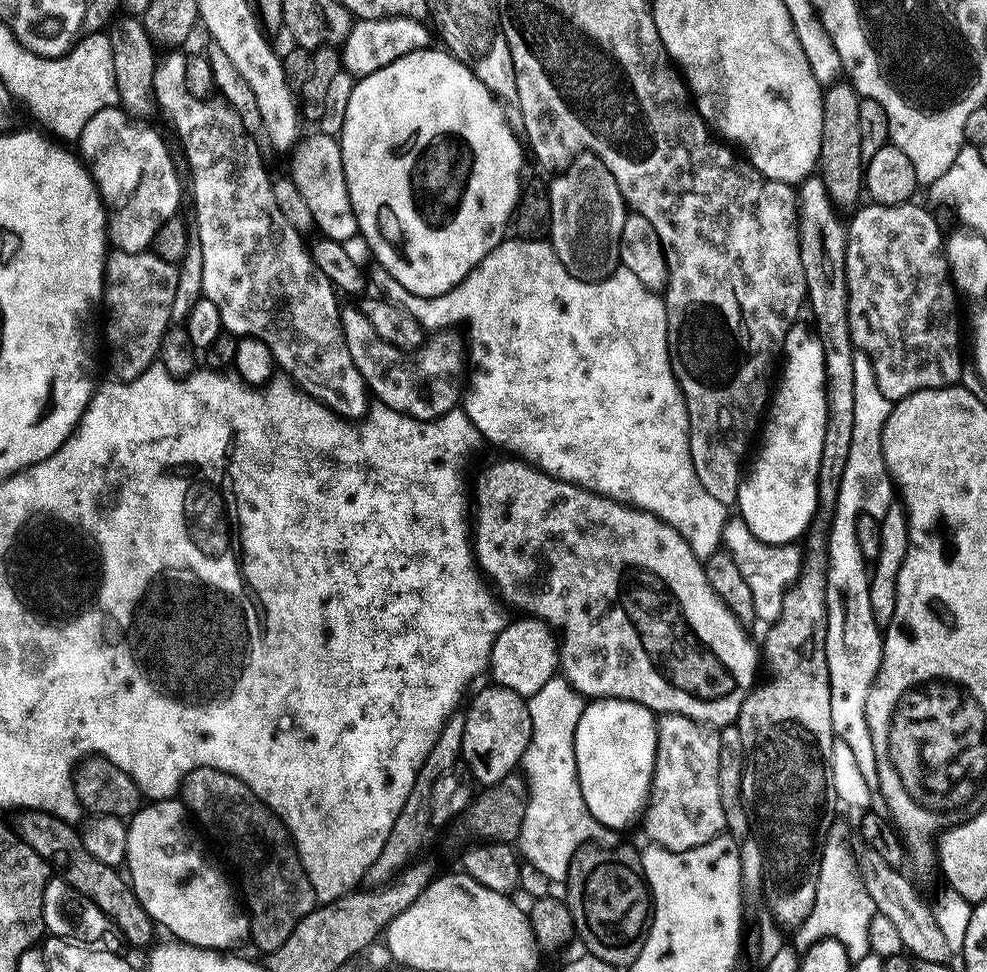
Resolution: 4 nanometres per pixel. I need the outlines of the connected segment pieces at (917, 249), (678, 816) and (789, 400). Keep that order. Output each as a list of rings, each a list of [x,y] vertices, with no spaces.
[[[916,202],[894,206],[869,203],[867,207],[861,207],[852,224],[850,220],[847,225],[848,249],[844,269],[848,279],[848,325],[852,343],[868,355],[878,390],[882,390],[887,400],[904,400],[910,394],[927,388],[951,388],[961,379],[962,356],[954,356],[952,352],[944,352],[942,356],[934,352],[938,346],[930,340],[928,332],[924,338],[918,336],[918,332],[924,332],[926,324],[930,324],[926,312],[928,298],[918,298],[918,284],[934,284],[934,290],[942,288],[942,264],[948,264],[945,237],[940,237],[935,218],[926,209],[919,208]]]
[[[685,716],[659,717],[656,774],[642,817],[644,832],[655,847],[671,852],[694,850],[725,831],[722,798],[718,798],[719,749],[719,739],[707,727]]]
[[[793,326],[788,332],[788,336],[784,339],[782,349],[782,364],[784,360],[784,373],[780,376],[780,385],[775,385],[774,391],[770,396],[770,403],[766,409],[766,415],[762,420],[762,435],[758,440],[758,448],[760,444],[760,453],[756,456],[756,461],[752,464],[752,469],[747,469],[746,475],[741,479],[740,487],[736,493],[735,507],[740,508],[738,512],[739,519],[746,522],[746,526],[764,544],[779,546],[781,544],[790,544],[799,541],[799,536],[807,530],[812,524],[812,515],[815,517],[818,512],[818,499],[816,497],[816,483],[818,482],[818,466],[822,458],[822,438],[826,434],[826,422],[828,421],[828,390],[826,387],[826,377],[824,374],[824,347],[820,344],[819,336],[815,335],[811,327],[800,328],[801,326]]]

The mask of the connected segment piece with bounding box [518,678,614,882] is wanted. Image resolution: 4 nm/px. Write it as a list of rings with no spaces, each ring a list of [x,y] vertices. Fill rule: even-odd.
[[[553,678],[544,681],[542,690],[526,700],[532,728],[536,720],[548,720],[548,740],[536,740],[532,736],[524,752],[522,772],[529,782],[529,795],[518,848],[521,848],[522,856],[524,851],[523,859],[533,864],[551,882],[567,881],[573,856],[589,842],[596,846],[608,846],[614,836],[613,829],[605,828],[588,813],[582,798],[574,750],[578,720],[564,720],[564,692],[568,692],[568,696],[572,694],[572,700],[582,699],[569,687],[567,680]]]

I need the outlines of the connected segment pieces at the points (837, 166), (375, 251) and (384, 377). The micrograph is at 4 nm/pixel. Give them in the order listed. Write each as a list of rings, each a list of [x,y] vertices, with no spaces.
[[[840,78],[823,89],[822,106],[822,146],[818,168],[832,199],[841,209],[851,204],[859,205],[864,188],[864,169],[866,161],[862,158],[862,126],[860,125],[859,92],[847,79]]]
[[[429,46],[429,47],[427,47],[427,48],[423,48],[423,49],[422,49],[422,50],[418,50],[418,51],[417,51],[417,52],[411,52],[411,53],[410,53],[410,54],[406,54],[406,55],[405,55],[405,56],[403,56],[403,57],[402,57],[402,58],[398,58],[398,59],[397,59],[397,60],[395,60],[395,61],[394,61],[394,62],[390,62],[390,66],[386,66],[386,67],[385,67],[385,68],[383,68],[383,69],[382,69],[382,70],[378,70],[378,71],[377,71],[377,72],[375,72],[375,73],[374,73],[374,74],[370,74],[370,75],[369,75],[369,76],[361,76],[361,77],[359,77],[359,79],[357,79],[357,80],[356,80],[356,81],[355,81],[355,83],[353,83],[353,86],[352,86],[352,93],[351,93],[351,94],[350,94],[350,106],[346,106],[346,122],[345,122],[345,123],[344,123],[344,125],[343,125],[343,126],[342,126],[342,130],[341,130],[341,131],[340,131],[340,134],[339,134],[339,137],[338,137],[338,139],[339,139],[339,141],[340,141],[340,153],[341,153],[341,154],[342,154],[342,166],[343,166],[343,167],[344,167],[344,173],[345,173],[345,174],[346,174],[346,186],[347,186],[347,187],[348,187],[348,193],[349,193],[349,194],[350,194],[350,202],[351,202],[351,203],[352,203],[352,205],[353,205],[353,206],[354,206],[354,214],[355,214],[355,215],[356,215],[356,227],[357,227],[357,229],[358,229],[358,232],[359,232],[359,235],[360,235],[360,236],[361,236],[361,237],[362,237],[362,240],[363,240],[363,236],[364,236],[364,240],[365,240],[365,242],[366,242],[366,243],[368,243],[368,248],[369,248],[369,250],[370,250],[370,251],[372,251],[372,256],[373,256],[373,258],[374,258],[374,259],[376,259],[376,261],[375,261],[375,263],[376,263],[376,264],[377,264],[377,265],[379,265],[379,267],[382,267],[382,268],[385,268],[385,270],[386,270],[386,271],[387,271],[387,272],[388,272],[388,273],[389,273],[389,274],[391,274],[391,276],[393,276],[393,277],[394,277],[394,278],[398,278],[398,282],[402,282],[402,286],[406,286],[406,290],[410,290],[410,291],[411,291],[411,292],[413,292],[413,293],[414,293],[414,294],[418,294],[418,295],[419,295],[419,296],[440,296],[440,295],[442,295],[442,293],[443,293],[443,292],[449,292],[449,291],[450,291],[450,289],[452,289],[452,288],[453,288],[453,287],[454,287],[454,286],[458,286],[458,282],[462,282],[462,281],[463,281],[463,280],[465,280],[465,278],[467,278],[467,277],[468,277],[468,275],[469,275],[469,274],[470,274],[470,270],[474,270],[474,269],[475,269],[475,268],[476,268],[476,267],[477,267],[477,266],[478,266],[478,262],[482,262],[482,258],[486,258],[486,254],[490,254],[490,250],[494,250],[494,249],[495,249],[495,248],[497,248],[497,246],[499,246],[499,245],[500,245],[500,241],[501,241],[501,240],[503,240],[503,239],[505,239],[505,236],[506,236],[506,233],[507,233],[507,232],[504,232],[504,231],[506,231],[506,230],[507,230],[507,228],[508,228],[508,231],[509,231],[509,228],[510,228],[510,225],[511,225],[511,224],[512,224],[512,223],[513,223],[513,220],[514,220],[514,215],[513,215],[513,216],[512,216],[512,211],[514,211],[514,210],[515,210],[515,208],[516,208],[516,203],[518,203],[518,202],[519,202],[519,200],[520,200],[520,171],[522,171],[522,170],[523,170],[523,168],[524,168],[524,152],[525,152],[525,156],[526,156],[526,148],[523,148],[523,146],[522,146],[522,145],[520,145],[520,140],[521,140],[521,137],[520,137],[520,136],[519,136],[519,135],[518,135],[518,132],[517,132],[517,136],[518,136],[518,137],[516,137],[516,132],[515,132],[515,130],[514,130],[514,129],[512,129],[512,124],[511,124],[511,122],[510,122],[510,121],[508,121],[508,116],[507,116],[507,114],[506,114],[506,113],[504,113],[504,108],[503,108],[503,106],[502,106],[502,105],[500,105],[500,104],[503,104],[503,103],[501,103],[501,101],[500,101],[500,100],[499,100],[499,99],[497,99],[497,97],[496,97],[496,96],[495,96],[495,95],[494,95],[494,93],[493,93],[493,92],[491,92],[491,90],[490,90],[490,89],[488,89],[488,88],[487,88],[487,86],[485,86],[485,84],[484,84],[484,83],[483,83],[483,82],[482,82],[482,81],[480,81],[480,80],[479,80],[479,78],[478,78],[478,77],[477,77],[477,76],[476,76],[476,73],[475,73],[475,71],[473,71],[473,69],[472,69],[472,68],[471,68],[471,67],[469,67],[469,65],[466,65],[466,64],[463,64],[463,63],[462,63],[462,61],[460,61],[460,60],[457,60],[457,59],[456,59],[456,58],[455,58],[455,57],[454,57],[454,56],[453,56],[453,55],[452,55],[452,53],[451,53],[451,52],[449,52],[449,51],[447,51],[447,50],[440,50],[440,52],[435,52],[435,50],[434,50],[434,49],[435,49],[435,47],[432,47],[432,46]]]
[[[341,307],[339,316],[340,328],[344,332],[344,341],[350,350],[350,358],[358,374],[362,374],[369,393],[379,403],[385,404],[390,410],[401,412],[404,416],[412,416],[415,420],[431,417],[437,411],[436,404],[432,400],[424,400],[425,381],[421,373],[413,365],[412,369],[408,364],[399,364],[399,360],[402,360],[401,353],[391,348],[382,338],[378,338],[367,311],[363,307]]]

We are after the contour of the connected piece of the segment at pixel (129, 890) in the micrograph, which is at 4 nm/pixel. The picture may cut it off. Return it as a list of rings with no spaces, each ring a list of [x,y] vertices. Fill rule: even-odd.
[[[27,811],[21,816],[24,817],[21,818],[20,824],[18,823],[18,831],[26,846],[30,846],[30,850],[47,860],[49,869],[59,879],[65,880],[70,887],[78,890],[78,894],[94,902],[98,910],[102,910],[102,914],[111,918],[117,933],[127,943],[129,940],[136,948],[146,947],[152,940],[154,921],[142,906],[131,883],[123,875],[120,877],[121,873],[117,869],[106,866],[106,862],[98,862],[98,858],[94,858],[94,854],[86,850],[86,846],[80,840],[80,832],[73,825],[45,812]]]

